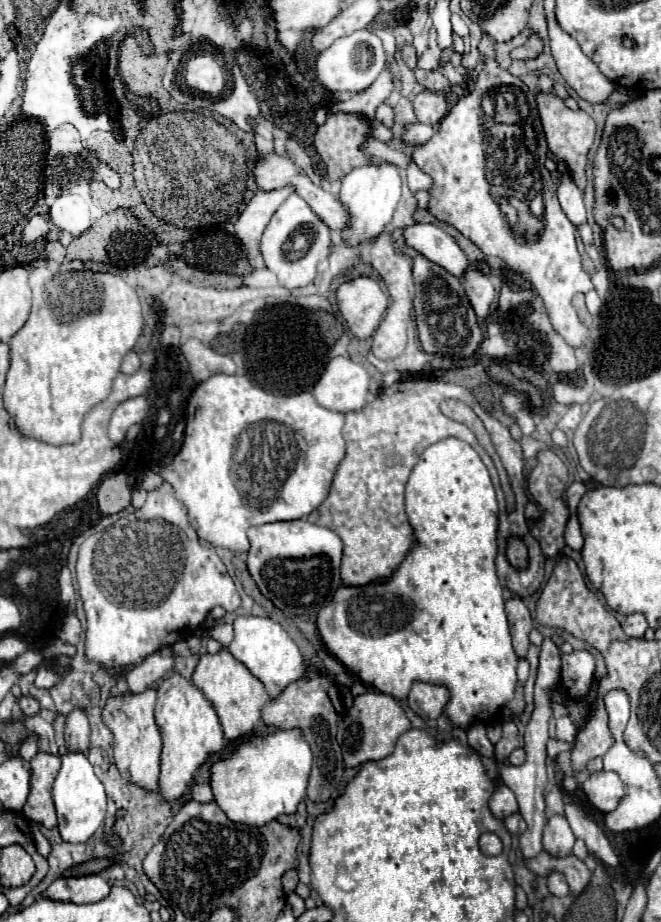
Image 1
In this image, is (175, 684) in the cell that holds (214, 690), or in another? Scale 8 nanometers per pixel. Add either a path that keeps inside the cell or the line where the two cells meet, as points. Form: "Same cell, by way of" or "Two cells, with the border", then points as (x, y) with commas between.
Two cells, with the border (191, 679), (196, 684), (196, 687), (199, 687), (204, 692), (206, 699), (209, 699), (210, 703), (216, 708), (216, 713), (218, 713), (223, 729)

